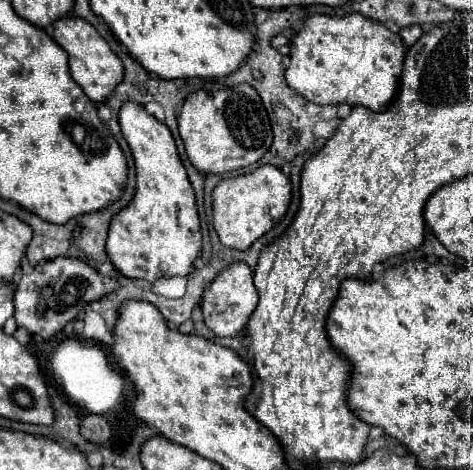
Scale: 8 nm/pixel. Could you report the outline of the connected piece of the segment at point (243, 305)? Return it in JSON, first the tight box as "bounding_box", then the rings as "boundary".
{"bounding_box":[201,262,257,336],"boundary":[[[245,262],[231,264],[229,268],[225,268],[215,278],[215,282],[205,288],[201,302],[205,324],[215,336],[237,336],[247,326],[255,306],[257,306],[257,290],[253,286],[253,272]]]}

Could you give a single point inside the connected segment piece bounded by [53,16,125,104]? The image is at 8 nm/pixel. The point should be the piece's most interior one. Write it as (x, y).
(94, 66)

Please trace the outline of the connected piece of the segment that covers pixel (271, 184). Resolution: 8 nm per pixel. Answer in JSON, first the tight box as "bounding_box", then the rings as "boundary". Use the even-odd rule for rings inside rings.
{"bounding_box":[213,166,291,250],"boundary":[[[259,166],[251,174],[227,178],[213,190],[213,228],[219,240],[235,250],[247,250],[285,218],[291,204],[291,180],[277,166]]]}

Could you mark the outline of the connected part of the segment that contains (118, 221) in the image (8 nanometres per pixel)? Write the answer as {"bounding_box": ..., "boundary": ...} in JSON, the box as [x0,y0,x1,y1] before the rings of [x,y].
{"bounding_box":[107,102,203,282],"boundary":[[[125,102],[121,112],[119,112],[119,122],[123,136],[133,152],[135,166],[137,166],[137,192],[135,200],[121,210],[113,220],[109,228],[109,238],[107,238],[107,254],[115,268],[131,280],[145,280],[145,282],[157,282],[159,278],[169,278],[169,276],[189,276],[195,260],[201,258],[203,252],[203,238],[201,238],[201,224],[199,224],[199,214],[197,214],[197,202],[195,202],[195,190],[189,184],[185,166],[179,158],[175,140],[171,130],[153,118],[151,114],[145,112],[143,106],[135,102]]]}

